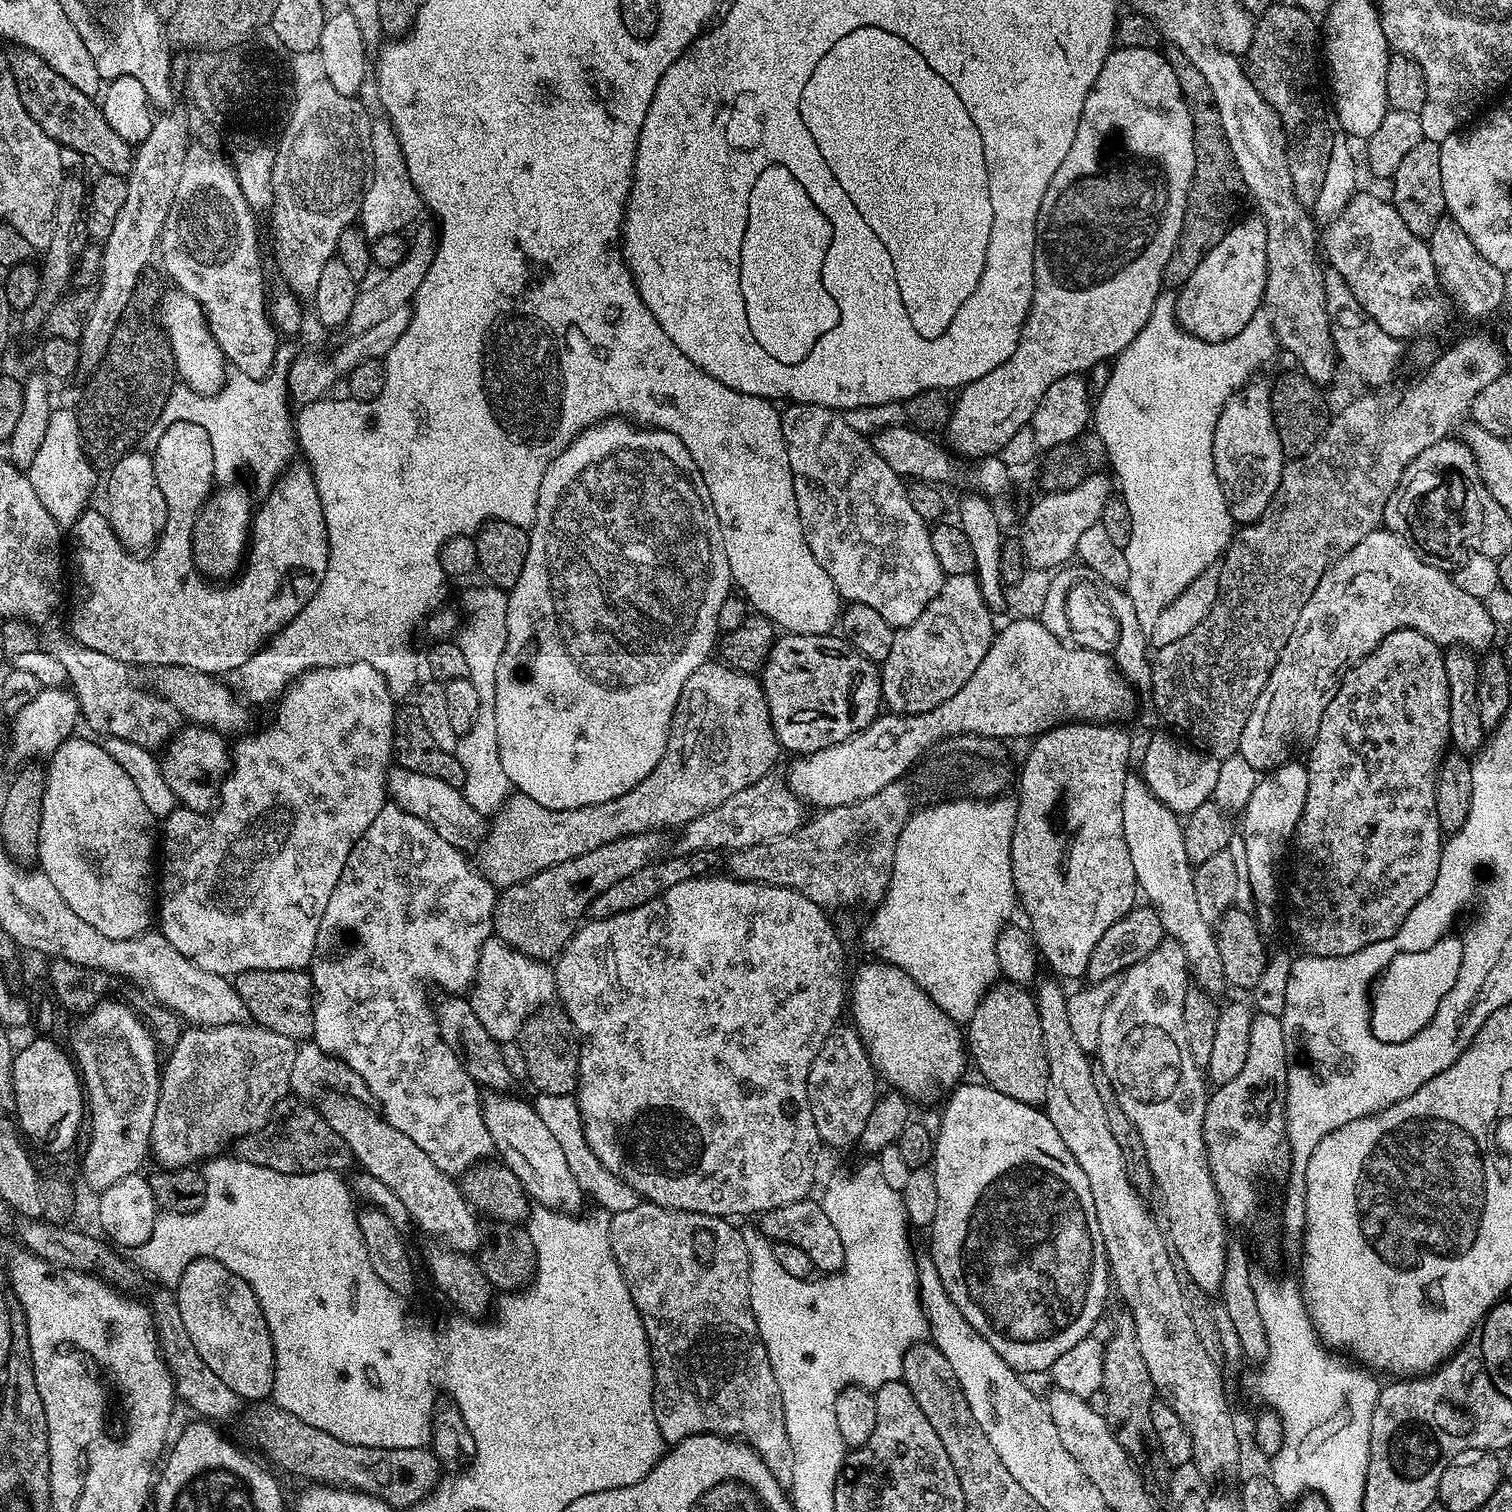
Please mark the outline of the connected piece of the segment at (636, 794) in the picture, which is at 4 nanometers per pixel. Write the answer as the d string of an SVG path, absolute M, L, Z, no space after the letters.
M723 662L703 664L694 670L694 674L690 674L690 678L686 678L686 686L682 686L682 694L670 722L666 750L658 766L654 766L654 770L650 770L650 774L646 774L638 786L610 802L566 810L547 808L542 806L542 802L534 802L534 798L521 792L509 795L500 811L491 817L486 835L478 845L478 870L496 889L503 890L521 884L523 880L558 862L570 862L578 858L578 854L598 850L598 846L606 846L618 838L664 828L679 829L694 818L714 810L714 806L722 806L722 802L738 794L738 790L746 790L746 786L757 784L763 776L773 771L771 768L779 756L782 756L782 749L772 729L763 683L755 675L729 668Z

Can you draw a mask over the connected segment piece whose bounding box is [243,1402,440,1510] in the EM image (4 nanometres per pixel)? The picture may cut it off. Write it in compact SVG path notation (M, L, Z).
M260 1402L243 1417L244 1432L248 1440L264 1452L263 1459L269 1465L277 1464L292 1476L301 1476L316 1486L343 1486L348 1490L365 1492L385 1500L394 1510L408 1506L416 1497L427 1491L437 1477L440 1463L431 1447L423 1448L375 1448L354 1446L302 1422L294 1414L276 1407L272 1402Z

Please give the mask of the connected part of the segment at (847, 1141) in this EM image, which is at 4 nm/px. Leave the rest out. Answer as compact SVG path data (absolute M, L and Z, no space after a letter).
M844 1027L830 1030L808 1075L810 1114L814 1114L814 1126L820 1135L821 1145L829 1144L832 1148L848 1148L859 1141L862 1130L866 1130L870 1110L874 1110L878 1099L878 1073L872 1067L872 1059L868 1057L855 1027Z

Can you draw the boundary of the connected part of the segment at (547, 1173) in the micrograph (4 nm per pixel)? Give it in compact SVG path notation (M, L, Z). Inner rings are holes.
M489 1091L482 1100L484 1121L490 1130L495 1155L516 1175L525 1192L539 1207L569 1214L579 1213L583 1209L580 1207L586 1204L586 1197L574 1174L570 1174L570 1166L558 1147L558 1141L542 1123L542 1118L538 1118L533 1105L512 1095Z

